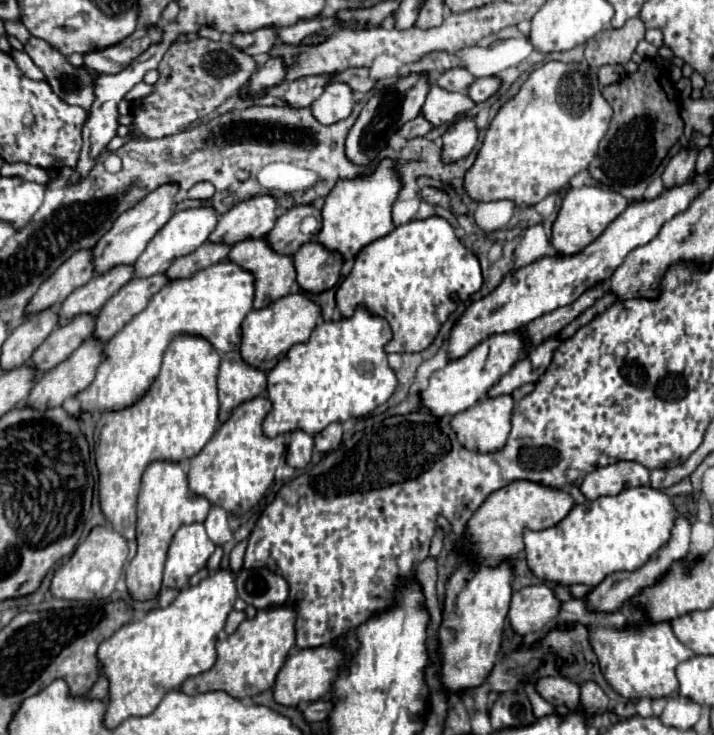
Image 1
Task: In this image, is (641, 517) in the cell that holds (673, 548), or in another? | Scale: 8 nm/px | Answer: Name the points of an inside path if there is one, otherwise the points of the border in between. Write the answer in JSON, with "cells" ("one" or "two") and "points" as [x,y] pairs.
{"cells":"two","points":[[598,586],[612,573],[632,572],[640,569],[668,541],[675,518],[678,515]]}

